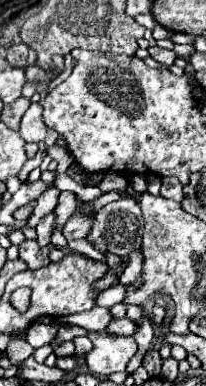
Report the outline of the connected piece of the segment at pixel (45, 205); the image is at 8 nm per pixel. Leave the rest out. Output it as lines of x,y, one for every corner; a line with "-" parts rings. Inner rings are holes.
49,187
37,199
36,207
30,218
27,220
27,227
35,228
40,220
52,212
58,202
60,191
56,187

